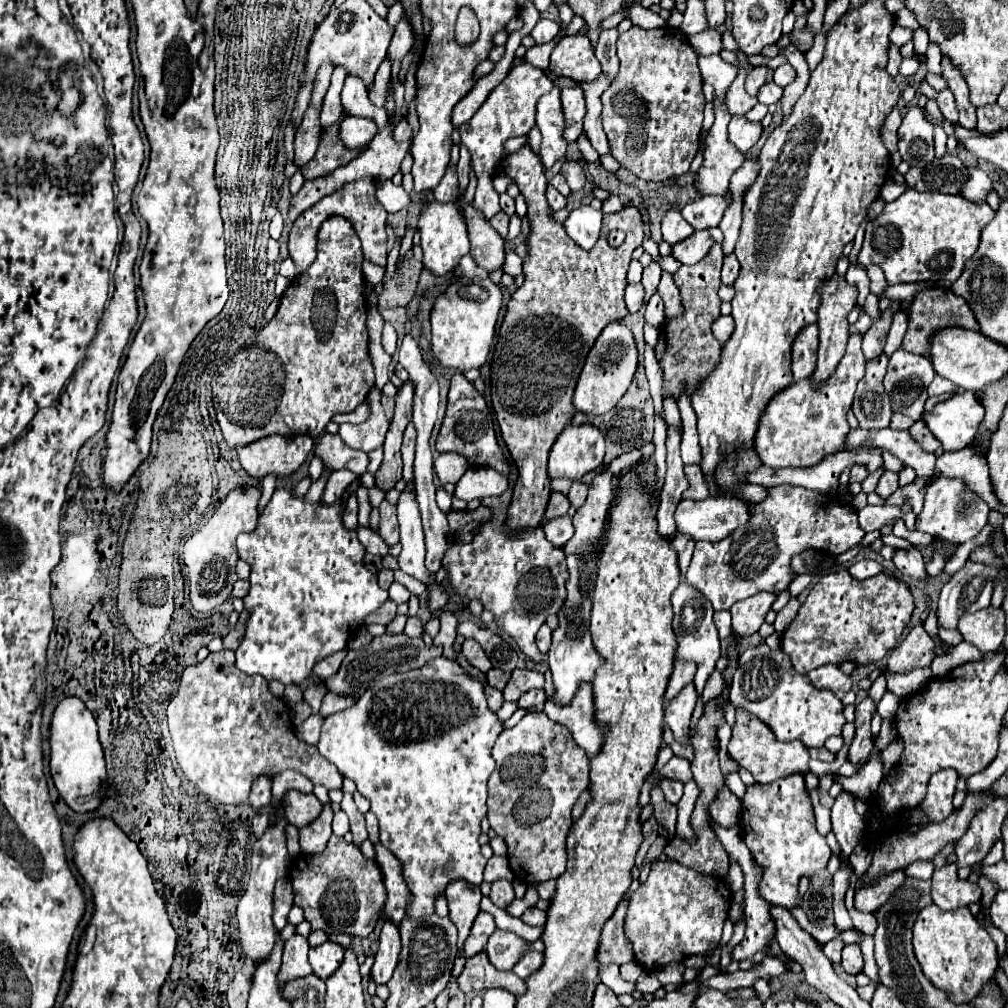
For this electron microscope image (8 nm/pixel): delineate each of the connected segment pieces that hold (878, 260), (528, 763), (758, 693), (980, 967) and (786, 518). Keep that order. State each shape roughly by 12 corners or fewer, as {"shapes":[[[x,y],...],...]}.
{"shapes":[[[907,189],[859,263],[891,285],[955,281],[995,211]],[[529,711],[493,745],[487,819],[523,883],[557,879],[589,761]],[[783,649],[739,657],[733,707],[779,741],[823,747],[843,703],[799,675]],[[925,907],[913,949],[925,977],[969,1003],[999,965],[969,907]],[[769,489],[751,521],[695,543],[685,581],[721,611],[791,583],[865,531],[839,497]]]}

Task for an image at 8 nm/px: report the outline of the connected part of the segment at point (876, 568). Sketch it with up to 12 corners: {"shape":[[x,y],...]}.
{"shape":[[871,559],[849,567],[855,579],[867,579],[881,573],[883,567]]}

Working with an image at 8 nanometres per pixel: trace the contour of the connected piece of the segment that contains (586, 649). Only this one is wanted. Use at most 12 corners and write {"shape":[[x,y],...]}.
{"shape":[[575,557],[567,605],[547,653],[557,705],[569,705],[603,663],[591,643],[591,599]]}

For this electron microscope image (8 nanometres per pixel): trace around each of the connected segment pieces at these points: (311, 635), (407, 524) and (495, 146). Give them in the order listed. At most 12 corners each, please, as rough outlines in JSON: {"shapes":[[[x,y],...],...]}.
{"shapes":[[[279,487],[251,533],[237,667],[301,691],[389,597],[327,505]],[[415,485],[401,491],[399,569],[423,581],[431,609],[449,597],[427,573]],[[523,61],[459,127],[479,181],[473,207],[501,211],[491,173],[503,143],[535,125],[539,97],[553,89]]]}

